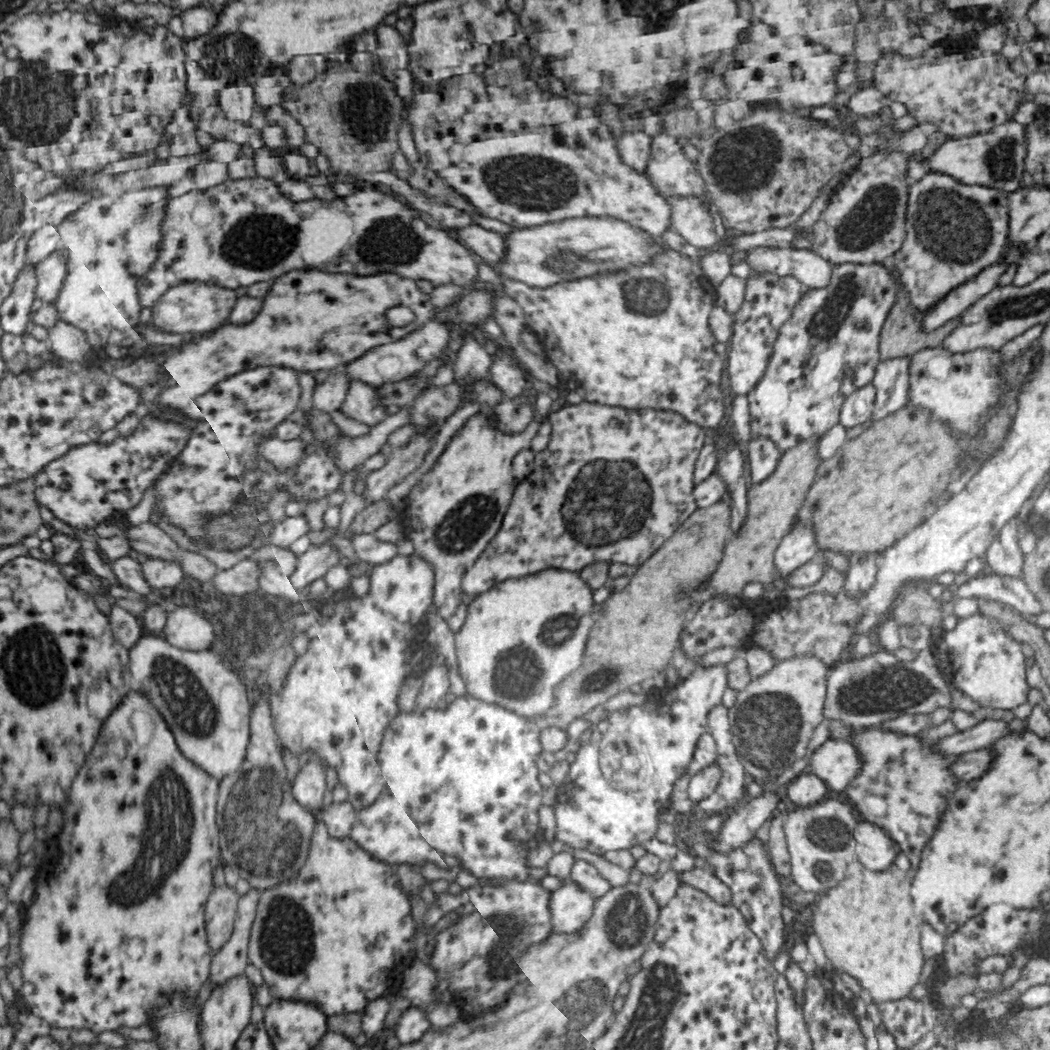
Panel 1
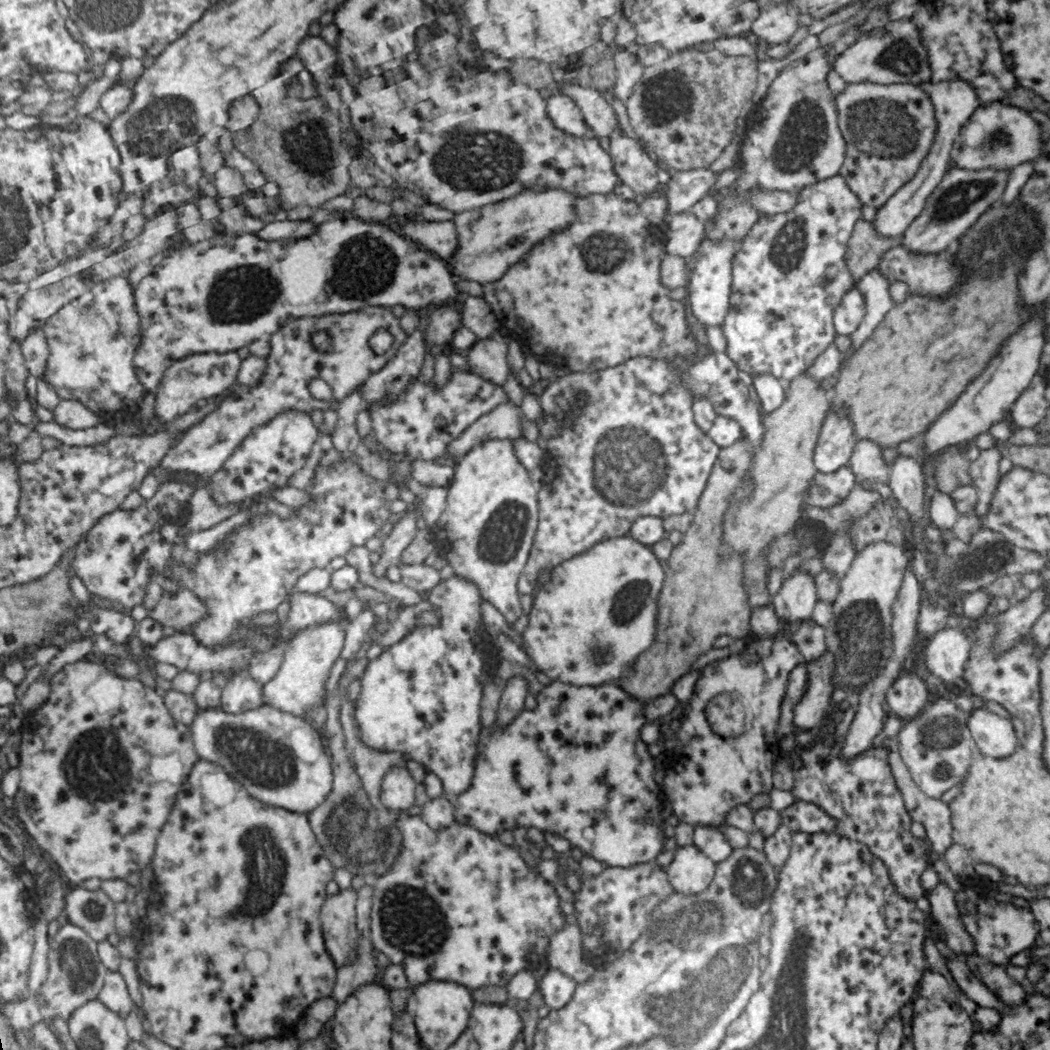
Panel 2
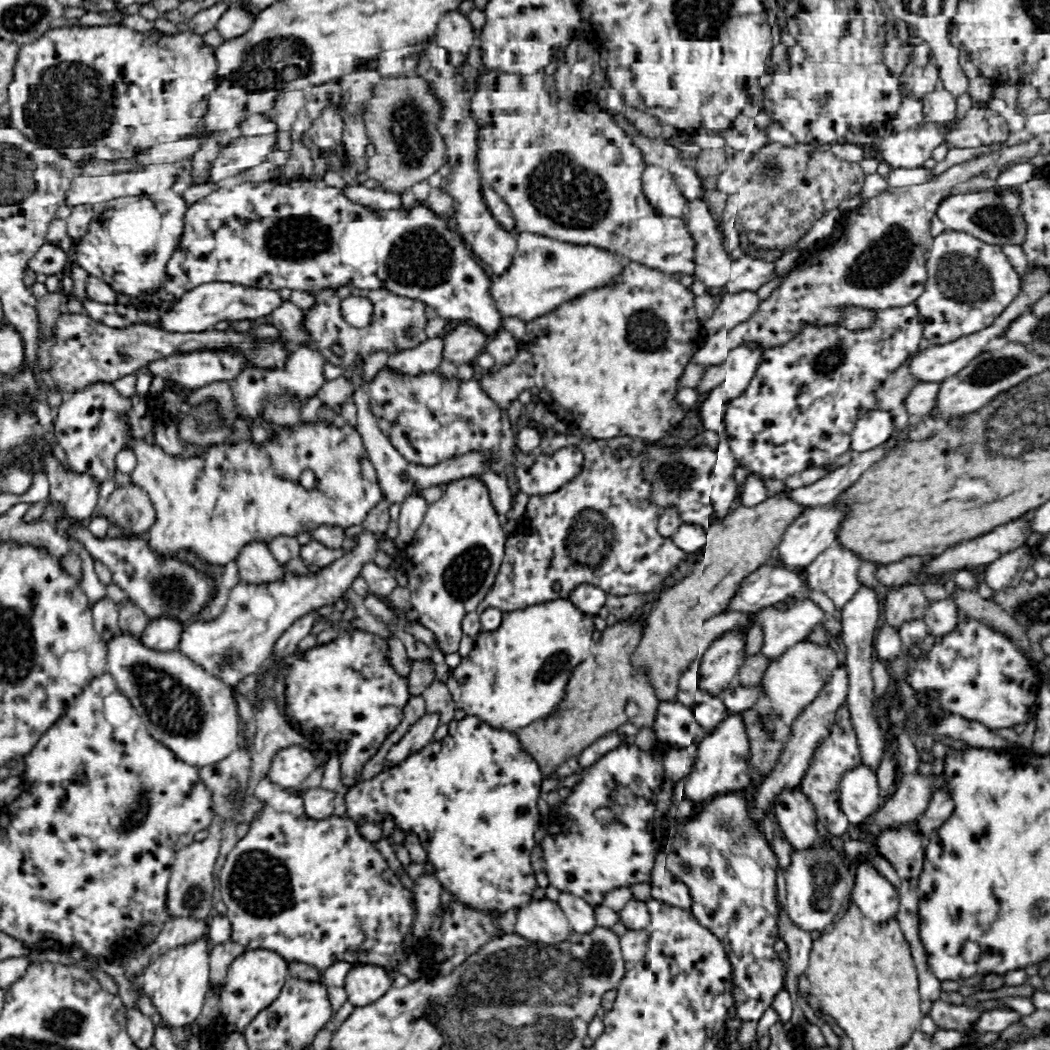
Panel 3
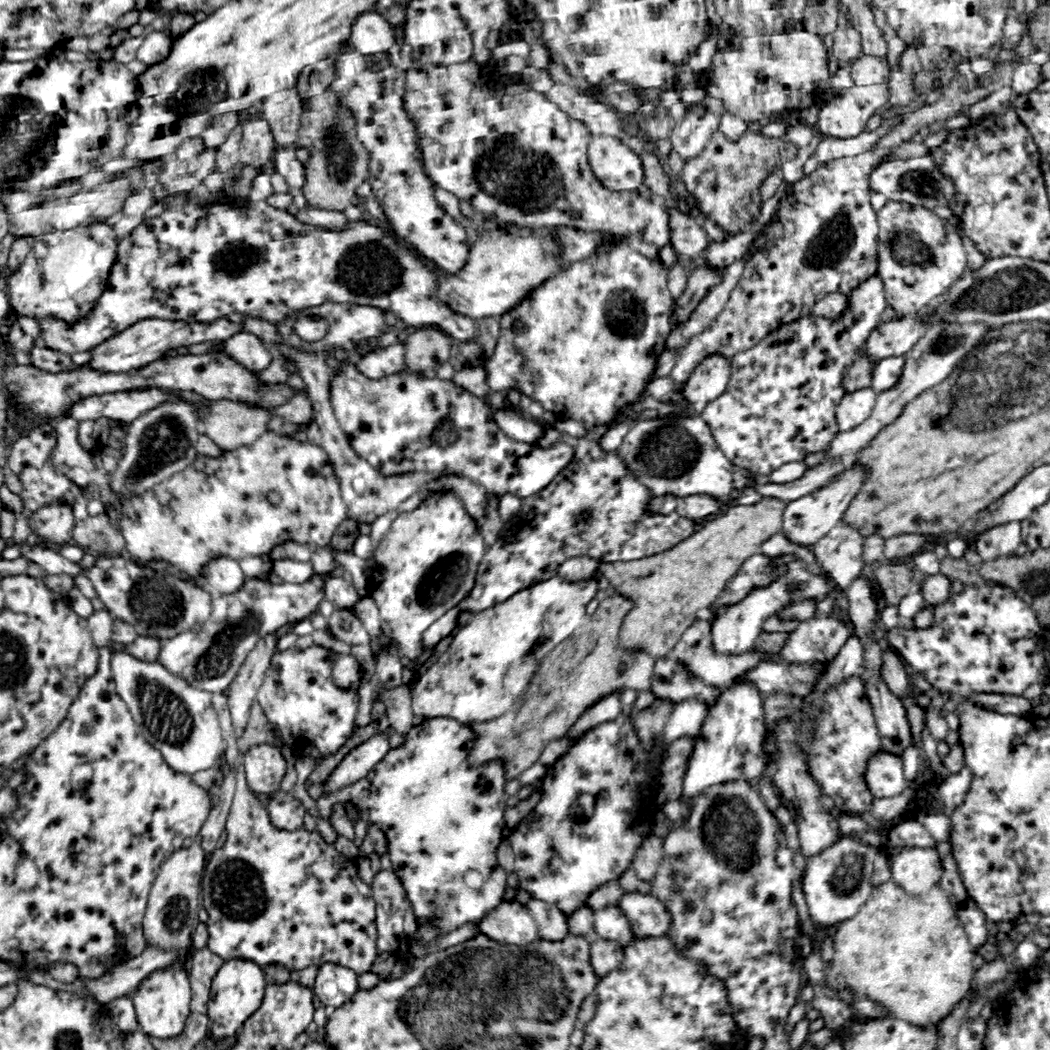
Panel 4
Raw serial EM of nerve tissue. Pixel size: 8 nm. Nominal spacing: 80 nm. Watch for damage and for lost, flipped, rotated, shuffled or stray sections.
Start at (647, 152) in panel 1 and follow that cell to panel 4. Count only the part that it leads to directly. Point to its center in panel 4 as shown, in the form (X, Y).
(614, 164)

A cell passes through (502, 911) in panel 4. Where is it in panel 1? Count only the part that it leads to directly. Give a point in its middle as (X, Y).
(572, 906)

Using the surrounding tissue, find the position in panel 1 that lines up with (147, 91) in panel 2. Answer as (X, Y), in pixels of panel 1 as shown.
(223, 20)

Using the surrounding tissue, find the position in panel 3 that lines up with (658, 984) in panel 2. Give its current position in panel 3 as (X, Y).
(472, 1017)

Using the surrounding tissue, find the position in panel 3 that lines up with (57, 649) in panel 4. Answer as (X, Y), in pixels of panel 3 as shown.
(58, 638)

